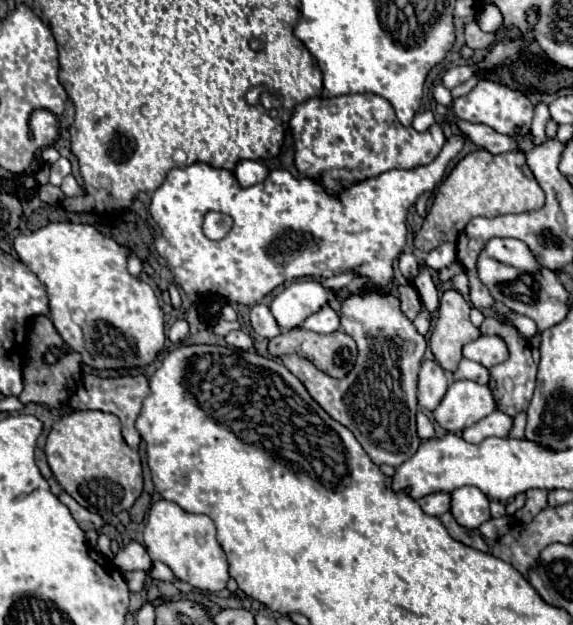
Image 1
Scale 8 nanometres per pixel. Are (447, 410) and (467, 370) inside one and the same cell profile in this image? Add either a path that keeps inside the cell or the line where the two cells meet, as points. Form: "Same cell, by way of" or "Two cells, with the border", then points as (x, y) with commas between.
Two cells, with the border (451, 381), (472, 380), (473, 382), (477, 382), (477, 384), (488, 385)

